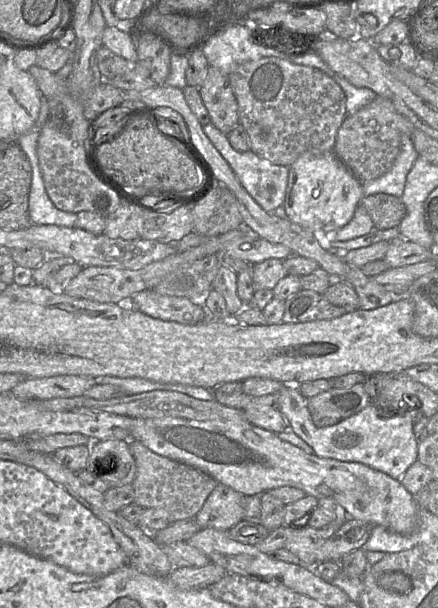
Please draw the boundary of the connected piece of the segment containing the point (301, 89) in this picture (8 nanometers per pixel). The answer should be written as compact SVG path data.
M266 57L241 64L228 78L237 100L239 123L249 136L252 152L274 164L287 167L304 152L334 152L337 133L347 113L345 93L331 77L315 68L297 65L277 57Z

